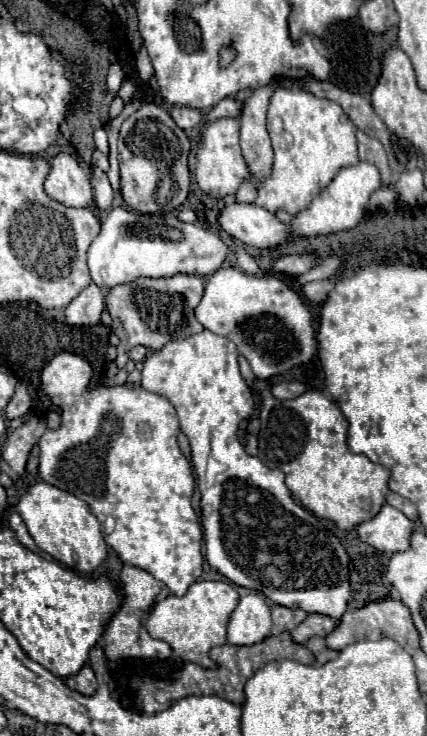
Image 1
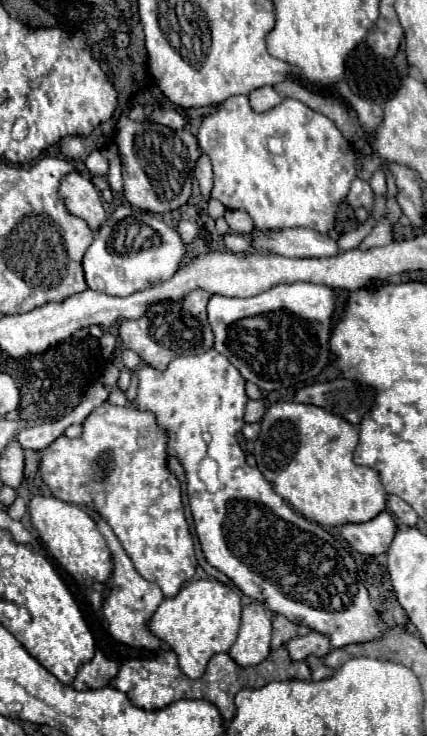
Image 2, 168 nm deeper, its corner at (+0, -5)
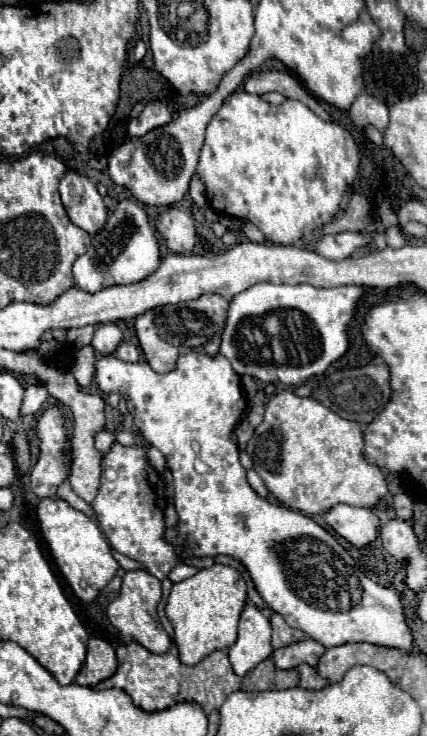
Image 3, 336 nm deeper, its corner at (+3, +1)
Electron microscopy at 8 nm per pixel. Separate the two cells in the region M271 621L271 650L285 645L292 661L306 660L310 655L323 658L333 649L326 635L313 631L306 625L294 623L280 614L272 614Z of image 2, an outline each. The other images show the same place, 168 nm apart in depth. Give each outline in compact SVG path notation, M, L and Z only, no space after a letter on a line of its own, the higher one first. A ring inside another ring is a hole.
M272 614L273 633L271 636L271 650L277 649L293 637L307 635L311 631L306 625L294 623L280 614Z
M313 630L307 635L293 637L291 641L285 643L285 646L292 661L306 660L310 655L323 658L333 649L326 635Z

